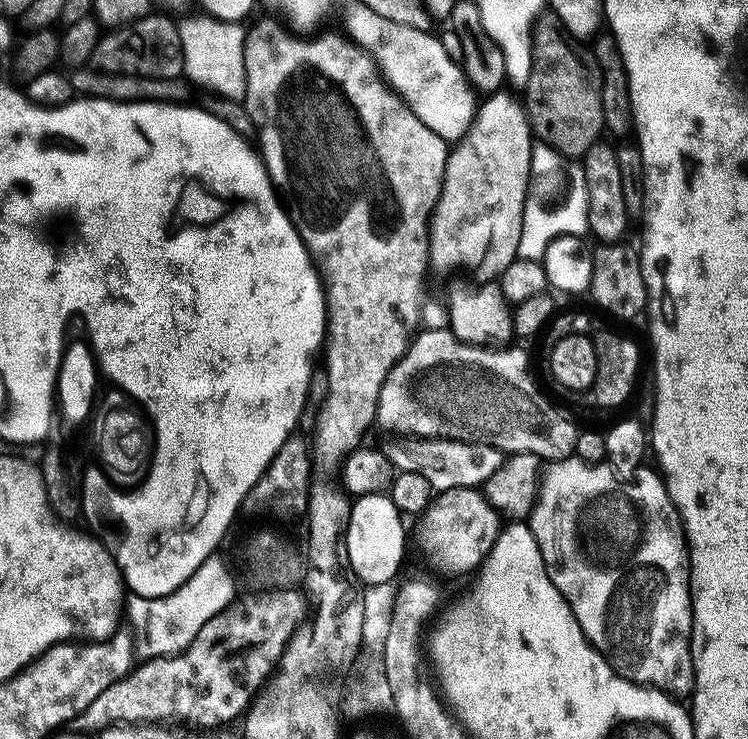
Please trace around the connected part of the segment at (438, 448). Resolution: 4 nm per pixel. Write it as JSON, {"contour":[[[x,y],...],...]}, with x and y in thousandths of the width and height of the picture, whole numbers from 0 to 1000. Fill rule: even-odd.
{"contour":[[[557,594],[529,617],[536,635],[564,641],[575,652],[579,667],[587,668],[608,660],[642,660],[676,624],[675,613],[658,602],[598,594]]]}

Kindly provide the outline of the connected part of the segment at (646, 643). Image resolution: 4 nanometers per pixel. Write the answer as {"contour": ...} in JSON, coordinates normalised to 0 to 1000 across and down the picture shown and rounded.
{"contour":[[[769,620],[739,622],[726,635],[722,675],[717,678],[715,690],[710,696],[709,713],[719,733],[719,744],[725,744],[725,760],[730,766],[730,777],[735,777],[735,788],[746,793],[767,836],[773,836],[773,847],[778,847],[783,863],[813,892],[818,905],[832,917],[846,920],[849,926],[877,931],[881,936],[890,936],[900,945],[914,945],[924,938],[928,928],[924,869],[925,797],[922,794],[920,732],[914,729],[914,708],[909,704],[906,690],[890,663],[886,648],[876,637],[874,640],[864,639],[852,643],[848,652],[832,652],[811,627],[789,629]]]}

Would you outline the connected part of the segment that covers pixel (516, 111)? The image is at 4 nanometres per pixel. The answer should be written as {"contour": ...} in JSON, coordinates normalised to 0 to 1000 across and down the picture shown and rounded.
{"contour":[[[679,122],[659,124],[646,131],[644,139],[636,152],[636,160],[630,172],[626,173],[624,183],[619,189],[600,204],[596,230],[594,231],[594,256],[588,260],[588,268],[583,275],[583,283],[578,287],[578,302],[575,304],[575,326],[572,330],[572,344],[579,359],[588,363],[642,363],[647,373],[667,375],[670,368],[676,365],[693,350],[693,322],[698,322],[698,290],[701,288],[701,275],[703,273],[703,257],[706,256],[706,242],[709,241],[709,214],[714,208],[714,180],[706,161],[706,153],[694,129],[683,130]]]}

